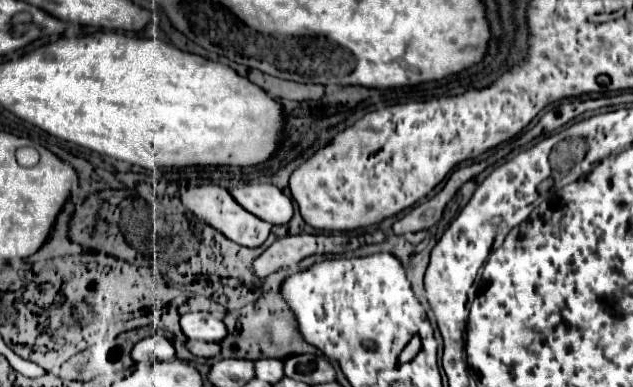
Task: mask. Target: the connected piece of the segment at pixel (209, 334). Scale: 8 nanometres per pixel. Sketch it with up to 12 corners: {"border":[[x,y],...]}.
{"border":[[209,312],[181,316],[187,338],[221,342],[225,324]]}

